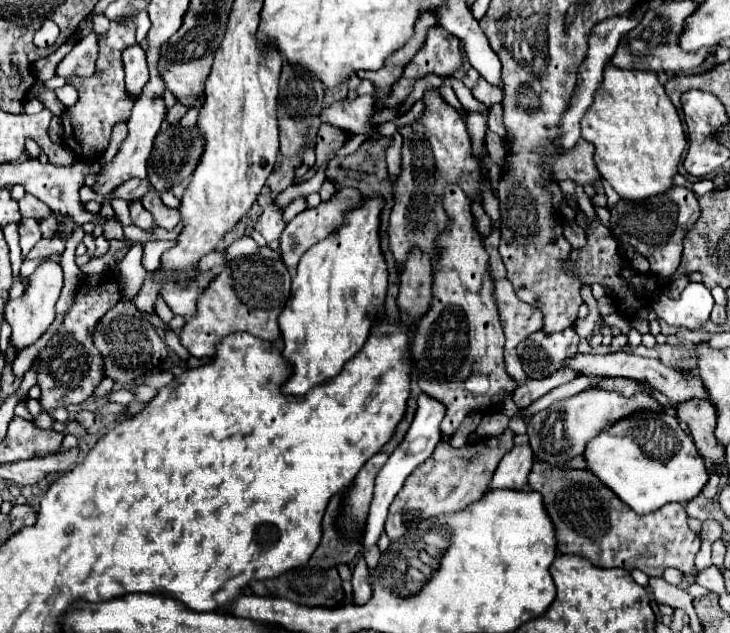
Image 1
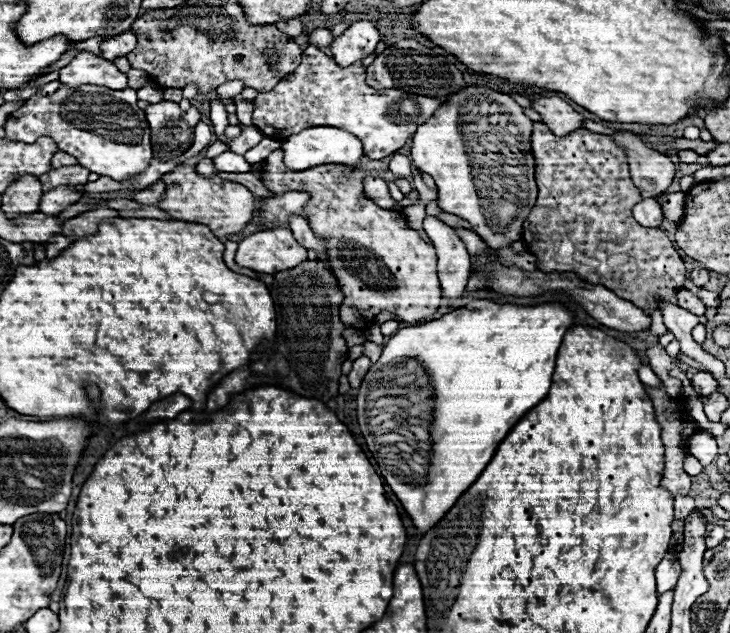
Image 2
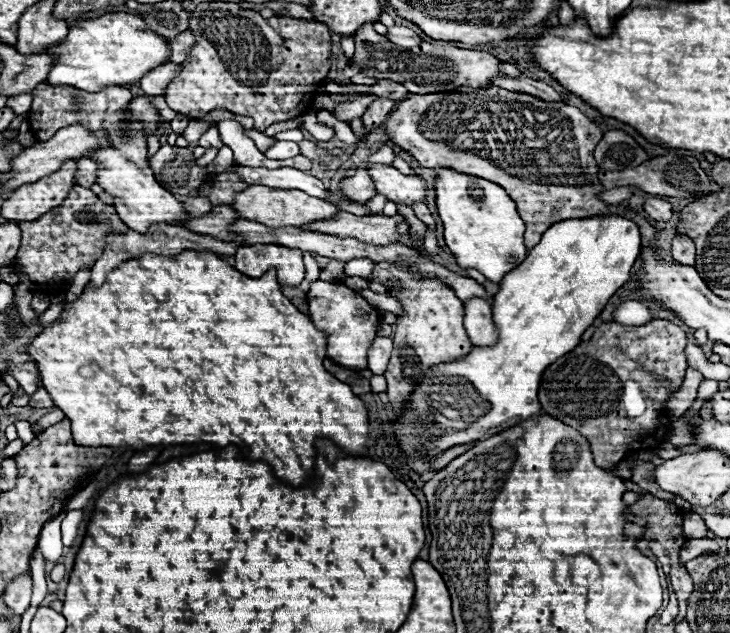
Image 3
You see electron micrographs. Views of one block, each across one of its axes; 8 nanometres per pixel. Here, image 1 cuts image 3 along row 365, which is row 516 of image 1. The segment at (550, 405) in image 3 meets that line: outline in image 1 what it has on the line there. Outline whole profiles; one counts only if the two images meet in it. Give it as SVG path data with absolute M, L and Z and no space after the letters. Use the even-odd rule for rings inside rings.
M536 462L530 470L528 484L532 490L540 492L544 496L544 502L548 506L548 512L556 524L556 538L558 538L558 550L562 554L576 554L588 558L594 566L600 568L624 568L624 570L642 570L648 576L662 576L664 568L678 568L684 574L694 572L694 556L700 550L700 538L688 528L686 510L684 504L670 502L668 506L662 506L660 510L654 510L652 514L636 514L612 494L610 488L606 488L594 474L588 470L572 470L562 466L550 466L548 462Z

